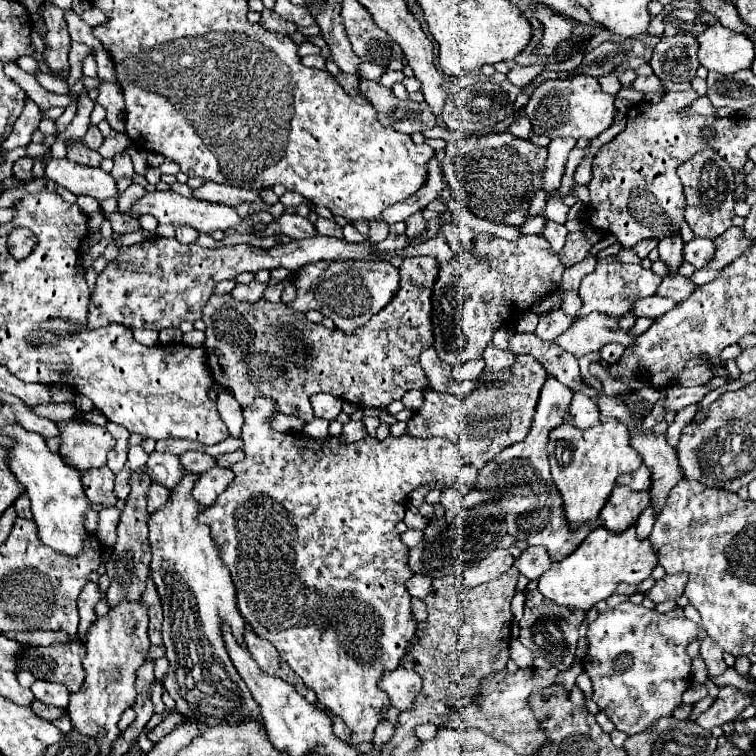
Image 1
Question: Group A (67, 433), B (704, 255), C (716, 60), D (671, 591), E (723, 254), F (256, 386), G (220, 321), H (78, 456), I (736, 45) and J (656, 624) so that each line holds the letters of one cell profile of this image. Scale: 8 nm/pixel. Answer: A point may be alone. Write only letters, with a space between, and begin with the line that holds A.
A H
B
C I
D
E
F G
J

